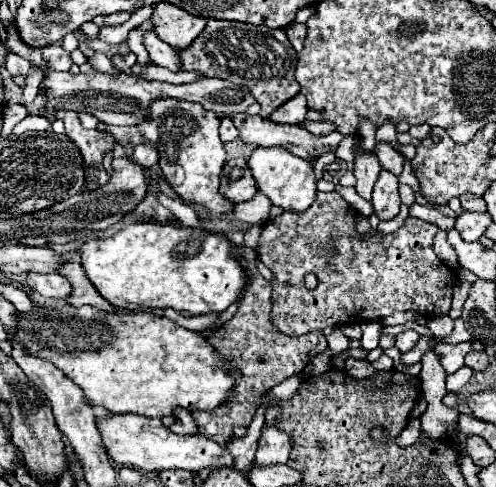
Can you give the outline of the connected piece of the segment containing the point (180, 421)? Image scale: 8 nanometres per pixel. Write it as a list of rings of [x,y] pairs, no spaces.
[[[178,408],[174,410],[174,414],[162,418],[162,424],[168,428],[168,430],[174,430],[174,434],[196,434],[198,428],[196,428],[196,422],[192,420],[190,412],[184,410],[184,408]]]

